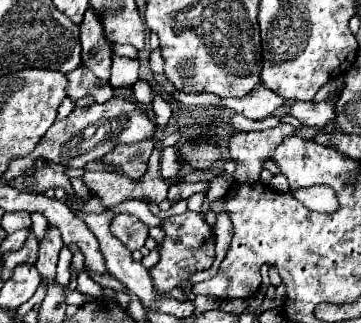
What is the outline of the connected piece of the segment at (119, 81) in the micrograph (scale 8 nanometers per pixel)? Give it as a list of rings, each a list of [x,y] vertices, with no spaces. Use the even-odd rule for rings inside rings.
[[[114,56],[112,58],[112,74],[110,84],[114,88],[128,88],[138,80],[138,60]]]

